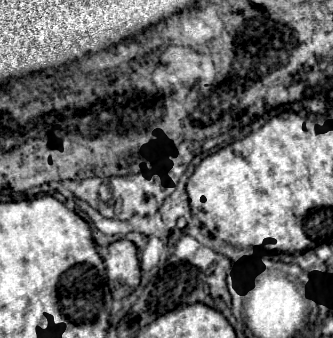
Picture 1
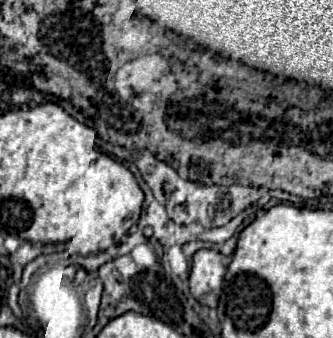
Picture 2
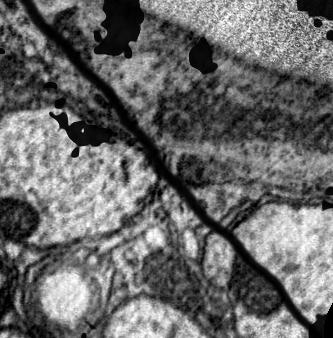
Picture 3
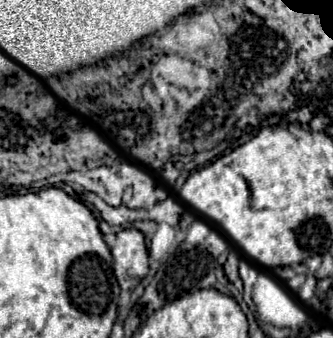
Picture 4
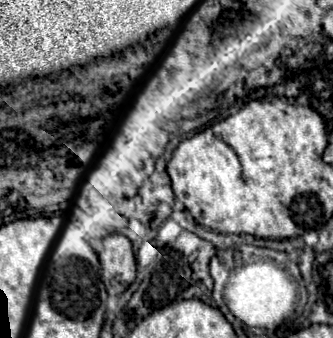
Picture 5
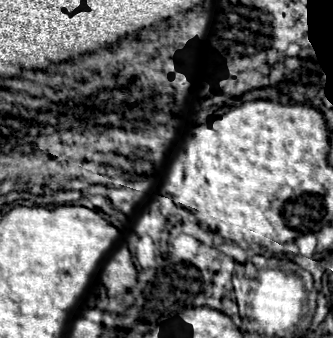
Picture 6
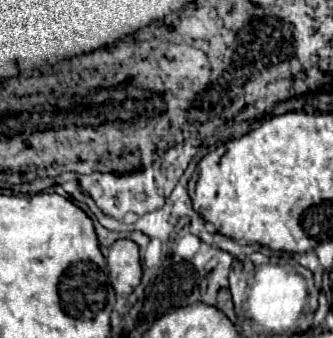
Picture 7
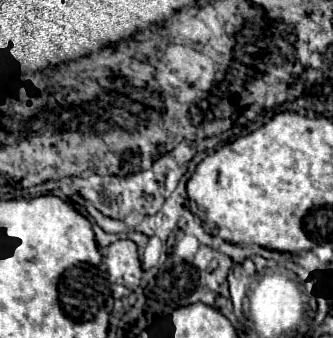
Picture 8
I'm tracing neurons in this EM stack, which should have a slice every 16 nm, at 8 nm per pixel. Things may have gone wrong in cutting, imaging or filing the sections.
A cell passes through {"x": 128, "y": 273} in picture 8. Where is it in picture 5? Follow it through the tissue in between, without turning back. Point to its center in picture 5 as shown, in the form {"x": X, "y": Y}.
{"x": 118, "y": 263}

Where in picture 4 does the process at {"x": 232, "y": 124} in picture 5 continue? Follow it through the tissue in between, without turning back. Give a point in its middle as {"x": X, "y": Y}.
{"x": 272, "y": 200}

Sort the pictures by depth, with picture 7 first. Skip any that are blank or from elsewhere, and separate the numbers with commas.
7, 6, 3, 8, 2, 1, 5, 4

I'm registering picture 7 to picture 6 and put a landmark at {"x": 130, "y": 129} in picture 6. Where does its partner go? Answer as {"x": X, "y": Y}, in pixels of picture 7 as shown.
{"x": 124, "y": 128}

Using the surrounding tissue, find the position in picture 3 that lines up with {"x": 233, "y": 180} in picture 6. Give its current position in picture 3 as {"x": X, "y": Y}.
{"x": 79, "y": 186}

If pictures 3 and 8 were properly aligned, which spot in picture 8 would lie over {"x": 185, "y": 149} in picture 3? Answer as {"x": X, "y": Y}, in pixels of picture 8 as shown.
{"x": 135, "y": 140}

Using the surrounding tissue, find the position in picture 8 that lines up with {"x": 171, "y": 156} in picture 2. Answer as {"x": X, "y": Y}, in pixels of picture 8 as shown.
{"x": 158, "y": 147}

